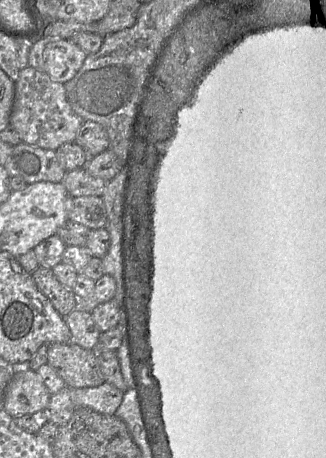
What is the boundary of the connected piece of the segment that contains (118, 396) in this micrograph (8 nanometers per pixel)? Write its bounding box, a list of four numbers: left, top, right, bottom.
[71,382,124,415]

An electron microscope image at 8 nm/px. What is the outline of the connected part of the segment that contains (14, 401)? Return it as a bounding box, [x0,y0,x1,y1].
[3,369,51,417]

